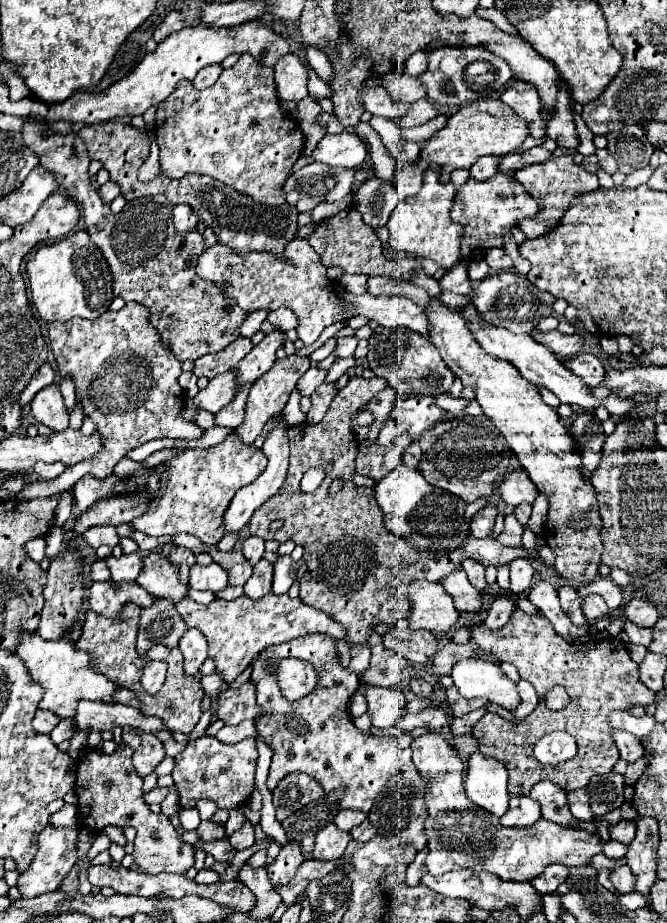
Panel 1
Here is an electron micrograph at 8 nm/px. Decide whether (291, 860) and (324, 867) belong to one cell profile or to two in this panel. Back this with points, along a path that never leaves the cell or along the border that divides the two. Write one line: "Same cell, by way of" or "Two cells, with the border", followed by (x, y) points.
Two cells, with the border (274, 885), (287, 885), (295, 877), (295, 874), (298, 872), (298, 869), (301, 867), (301, 864), (303, 864), (303, 862), (305, 862), (306, 859)

